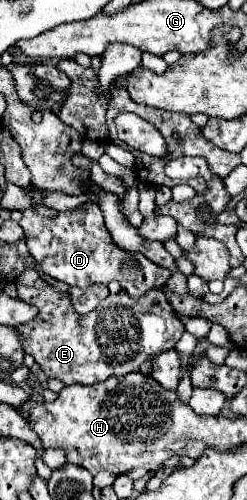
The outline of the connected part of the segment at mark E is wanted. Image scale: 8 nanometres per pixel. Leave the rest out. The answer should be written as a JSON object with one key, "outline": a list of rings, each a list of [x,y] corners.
{"outline":[[[34,269],[24,271],[16,279],[16,287],[18,287],[18,297],[30,305],[36,305],[40,311],[34,321],[18,327],[24,351],[36,359],[36,363],[40,365],[40,369],[44,371],[46,377],[54,377],[54,379],[62,381],[64,385],[74,385],[74,383],[94,385],[94,383],[102,383],[110,377],[122,379],[124,375],[128,375],[132,371],[150,375],[152,359],[158,353],[174,349],[176,341],[184,333],[182,321],[176,317],[172,305],[168,303],[168,299],[164,297],[164,293],[160,289],[152,289],[146,295],[142,295],[140,299],[132,299],[128,293],[118,291],[116,295],[108,295],[88,315],[80,315],[74,311],[72,303],[68,301],[68,293],[60,293],[60,291],[52,289],[50,285],[46,285]]]}

